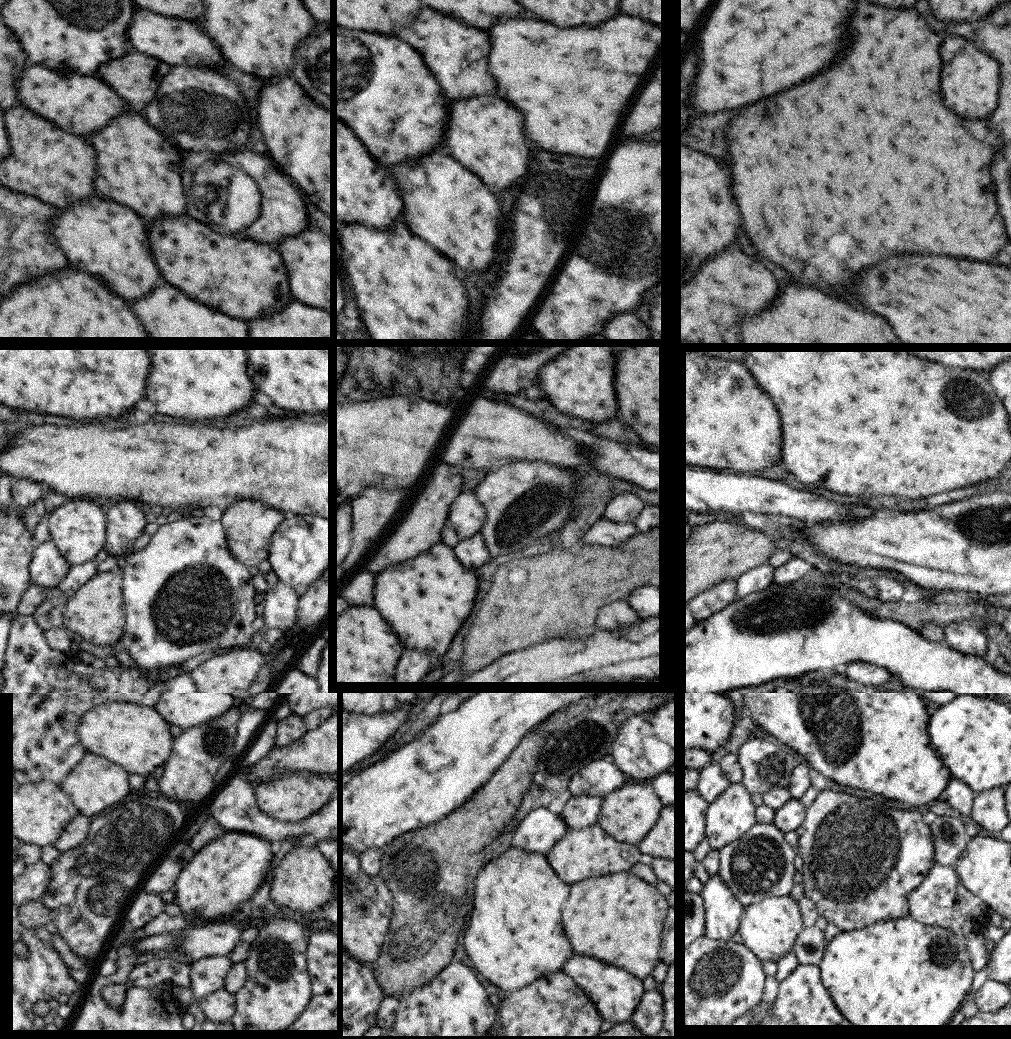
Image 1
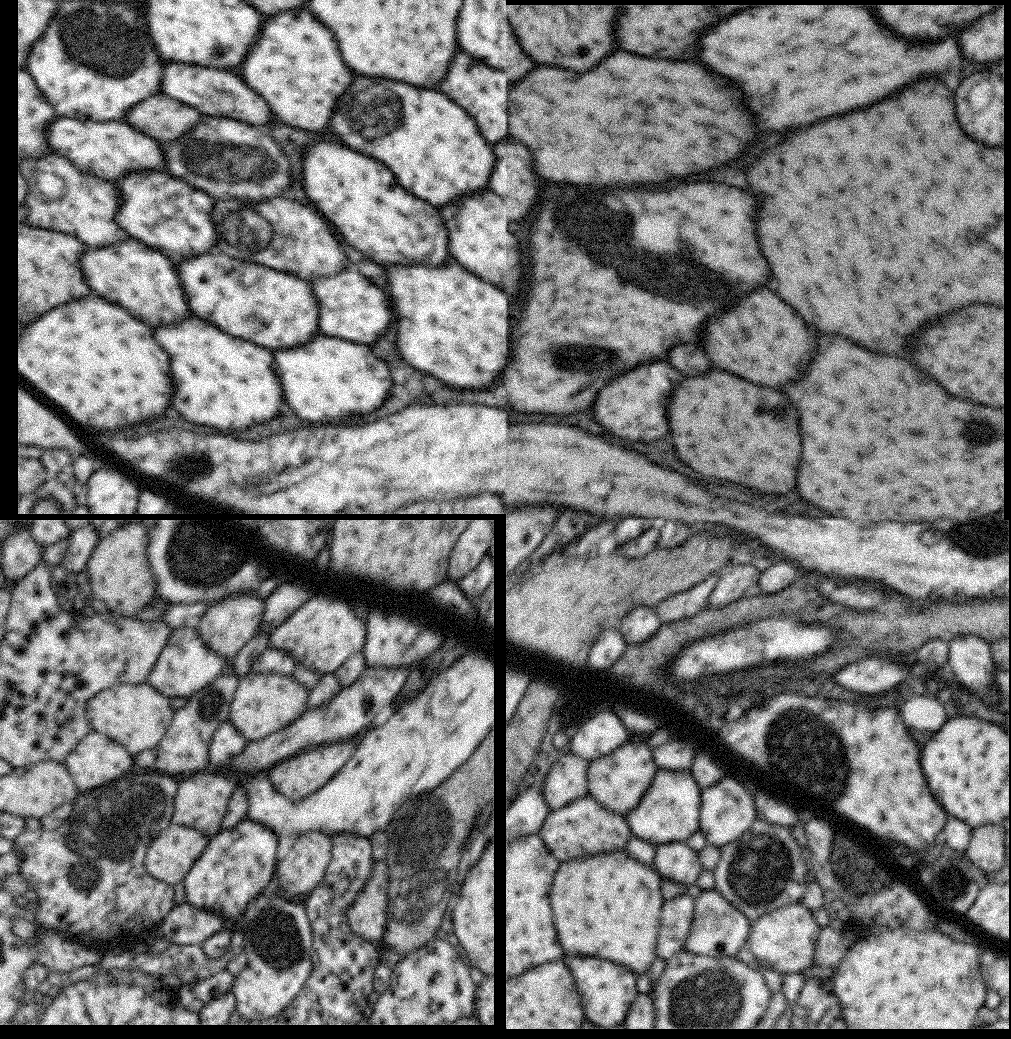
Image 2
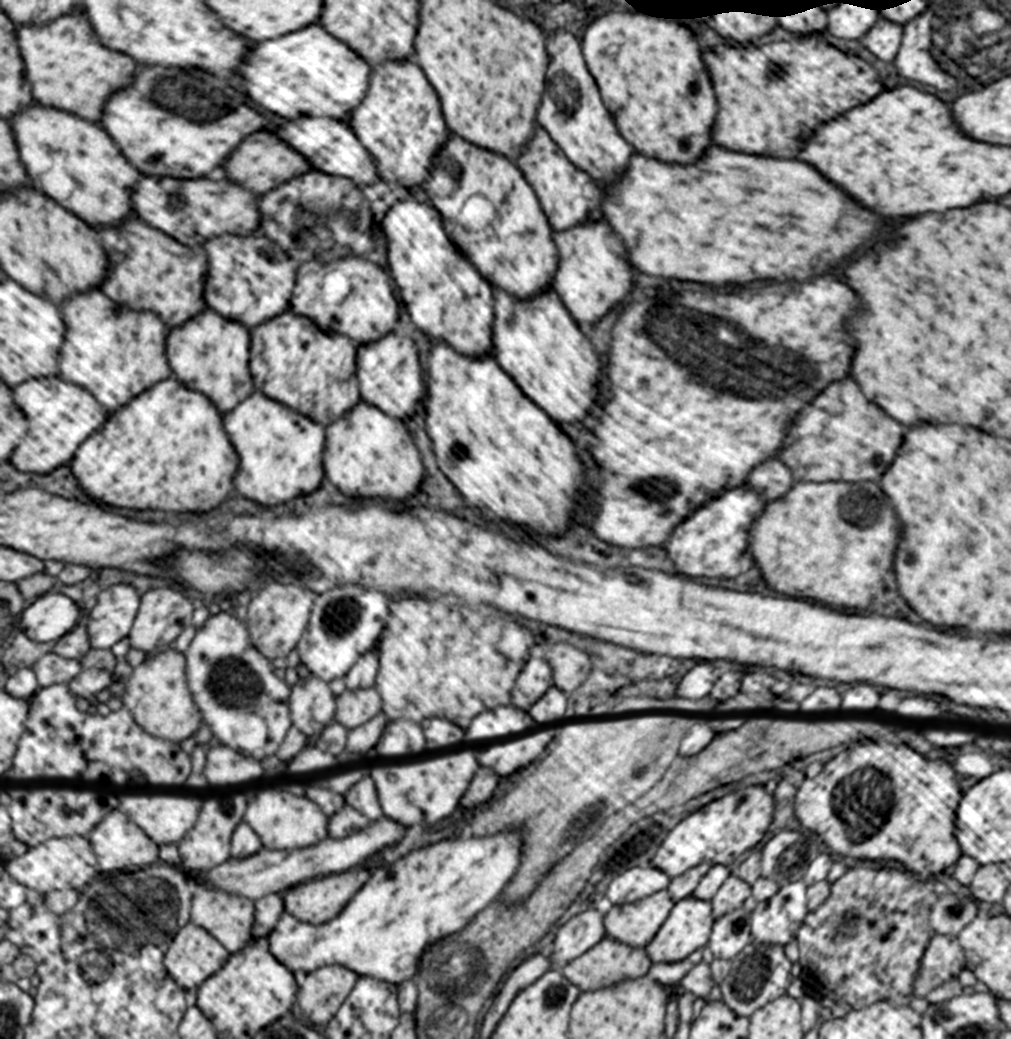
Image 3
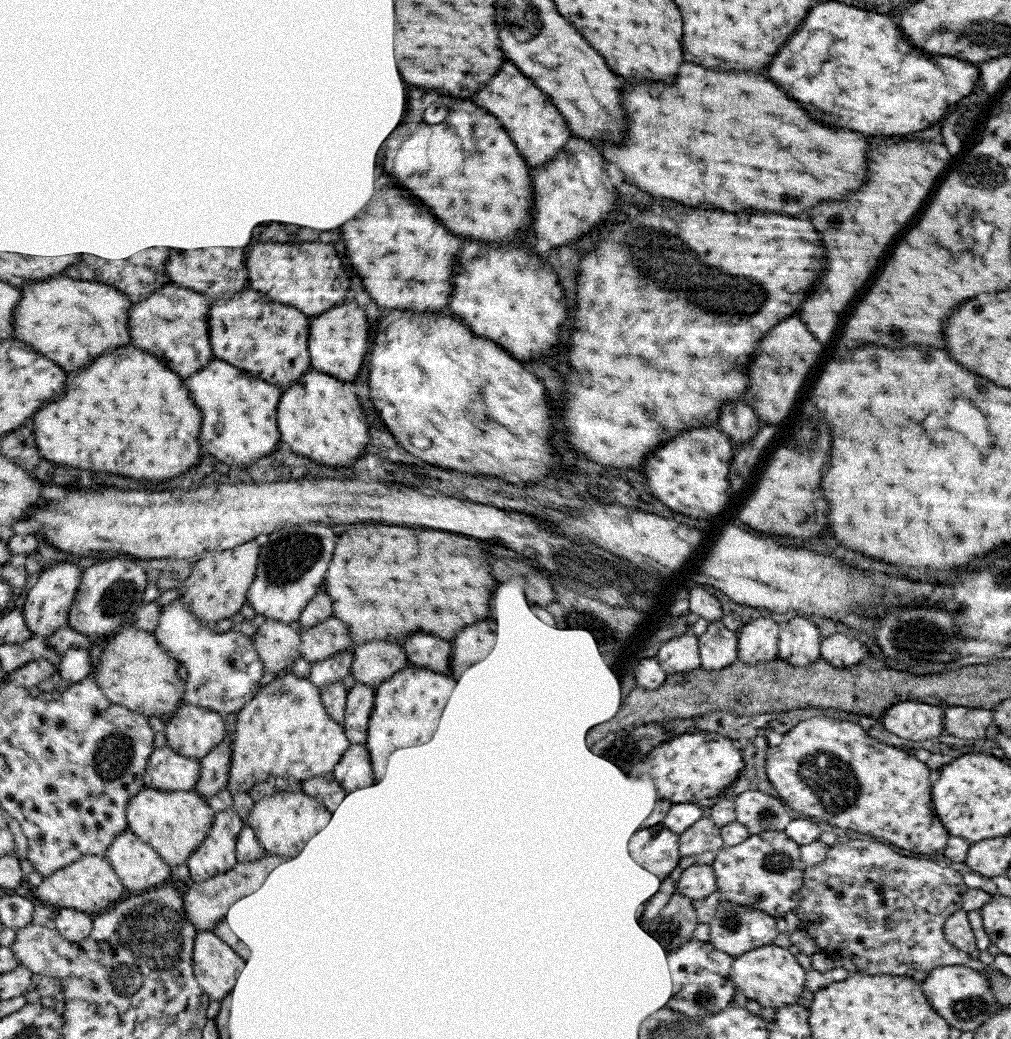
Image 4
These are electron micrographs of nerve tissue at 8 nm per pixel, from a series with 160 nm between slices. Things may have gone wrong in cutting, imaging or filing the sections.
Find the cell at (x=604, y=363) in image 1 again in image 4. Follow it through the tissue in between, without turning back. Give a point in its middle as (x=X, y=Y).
(x=689, y=478)

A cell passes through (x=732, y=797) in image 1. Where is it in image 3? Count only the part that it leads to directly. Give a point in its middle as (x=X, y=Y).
(x=729, y=935)

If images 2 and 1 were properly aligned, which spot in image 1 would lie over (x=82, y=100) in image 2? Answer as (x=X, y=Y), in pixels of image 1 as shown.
(x=75, y=64)

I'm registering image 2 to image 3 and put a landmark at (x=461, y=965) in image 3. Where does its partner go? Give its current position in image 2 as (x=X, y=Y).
(x=437, y=827)

